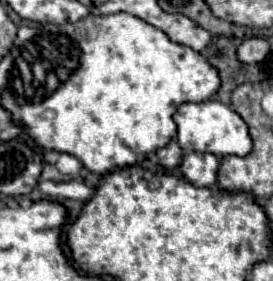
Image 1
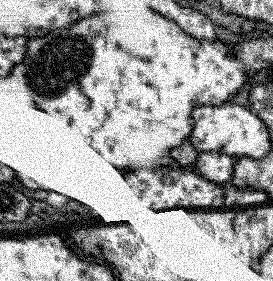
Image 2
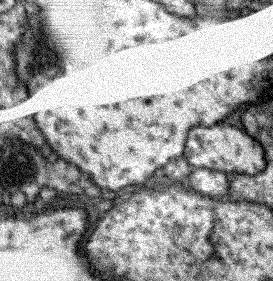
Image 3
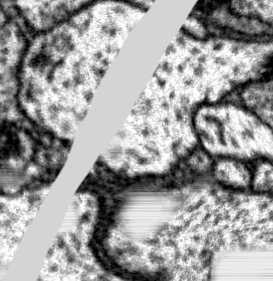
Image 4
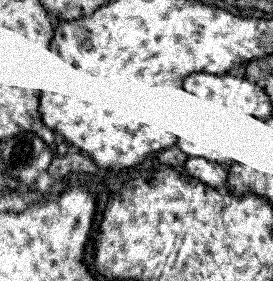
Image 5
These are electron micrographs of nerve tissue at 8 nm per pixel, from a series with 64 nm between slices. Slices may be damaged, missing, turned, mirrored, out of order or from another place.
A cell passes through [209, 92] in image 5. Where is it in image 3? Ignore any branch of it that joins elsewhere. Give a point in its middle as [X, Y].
[228, 149]

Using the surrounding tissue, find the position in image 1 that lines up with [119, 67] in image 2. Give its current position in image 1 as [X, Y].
[107, 69]

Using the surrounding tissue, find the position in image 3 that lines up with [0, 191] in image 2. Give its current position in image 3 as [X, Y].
[18, 156]

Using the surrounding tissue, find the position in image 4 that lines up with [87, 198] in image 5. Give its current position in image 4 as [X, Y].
[99, 194]

